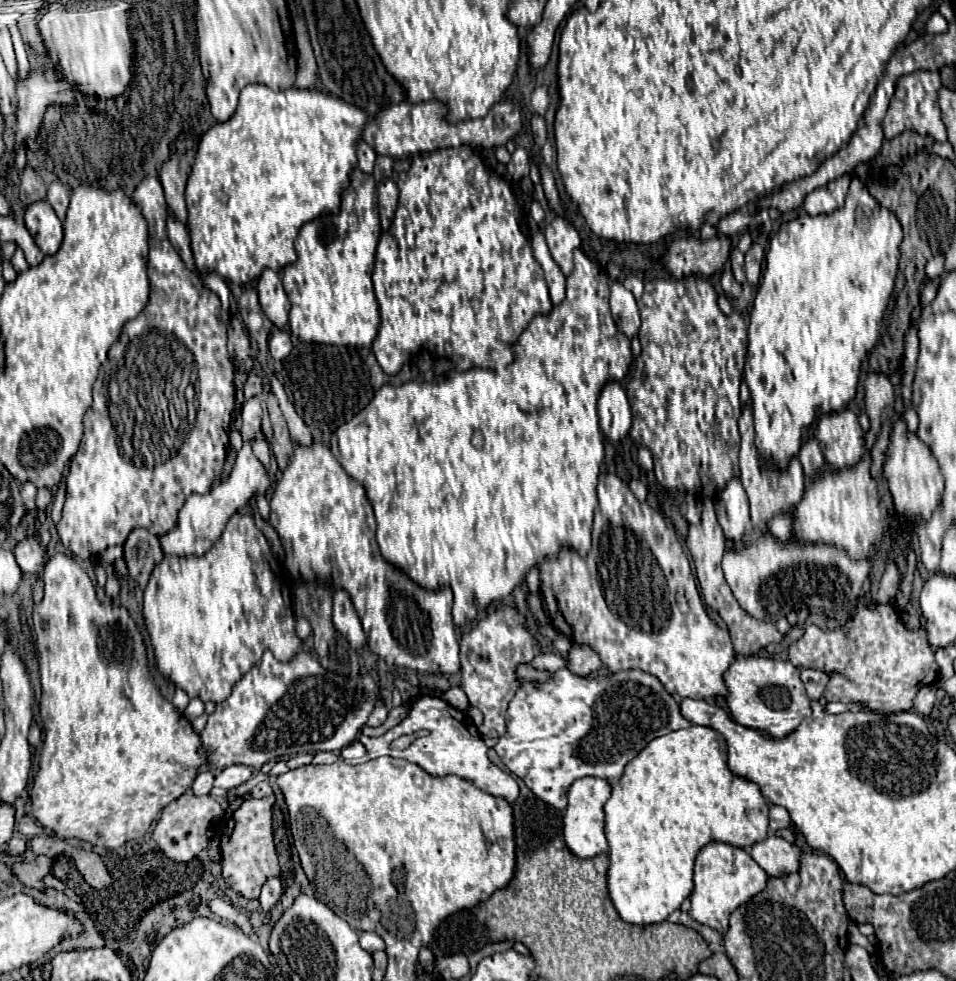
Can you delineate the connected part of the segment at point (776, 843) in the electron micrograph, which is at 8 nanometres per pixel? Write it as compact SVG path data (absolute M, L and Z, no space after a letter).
M770 834L766 840L750 848L750 856L768 876L788 876L798 870L800 848L788 844L784 838Z

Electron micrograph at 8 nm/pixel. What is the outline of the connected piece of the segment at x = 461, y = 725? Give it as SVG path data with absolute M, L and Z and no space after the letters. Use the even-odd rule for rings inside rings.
M420 696L412 702L410 706L410 714L406 720L402 720L396 728L392 728L390 732L386 732L384 736L378 736L378 738L368 738L368 736L362 736L358 734L356 736L358 742L364 744L366 752L368 752L368 758L380 758L380 756L392 756L392 758L404 758L408 762L414 762L418 764L420 768L424 768L430 776L436 776L436 778L442 778L442 776L458 776L458 778L464 778L468 782L472 782L476 788L496 796L496 798L504 798L506 802L514 802L518 798L518 784L516 784L516 778L504 770L500 770L498 766L494 766L490 760L488 760L488 748L486 744L482 742L474 722L468 718L468 714L464 714L462 710L450 706L448 702L444 702L442 698L438 696ZM414 730L430 730L428 736L424 738L418 738L414 740L406 750L392 750L390 744L404 736L404 734L412 734Z

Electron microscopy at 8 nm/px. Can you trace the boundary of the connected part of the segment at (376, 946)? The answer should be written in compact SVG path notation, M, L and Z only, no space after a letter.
M360 932L360 946L368 952L376 952L376 950L386 950L384 940L374 934L374 932Z

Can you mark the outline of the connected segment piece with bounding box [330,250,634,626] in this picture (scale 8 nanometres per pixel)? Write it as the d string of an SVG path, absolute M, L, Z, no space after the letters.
M582 250L574 252L574 272L568 276L568 282L566 282L566 300L554 306L554 310L548 316L536 316L530 322L530 326L524 330L524 334L512 348L512 354L516 358L510 366L506 366L498 374L490 370L472 368L463 372L449 371L434 382L406 382L402 386L386 384L378 390L378 396L374 396L374 400L358 416L354 416L350 422L340 426L332 434L330 450L334 452L336 460L342 464L346 474L358 480L366 488L368 498L374 506L376 524L378 524L376 540L382 556L386 556L390 564L398 564L398 568L402 568L412 580L418 580L418 585L426 590L438 590L450 584L454 592L452 616L456 626L466 626L472 620L478 620L480 616L484 616L488 604L492 604L494 600L508 598L512 590L524 582L524 576L528 574L530 568L540 566L548 556L558 558L562 548L570 548L580 556L586 556L590 550L592 518L594 518L594 508L598 506L596 484L600 476L600 464L604 460L604 444L602 444L596 404L602 388L612 380L622 382L630 374L634 361L630 340L616 328L610 316L608 294L610 292L608 292L606 272L598 264L588 260Z

